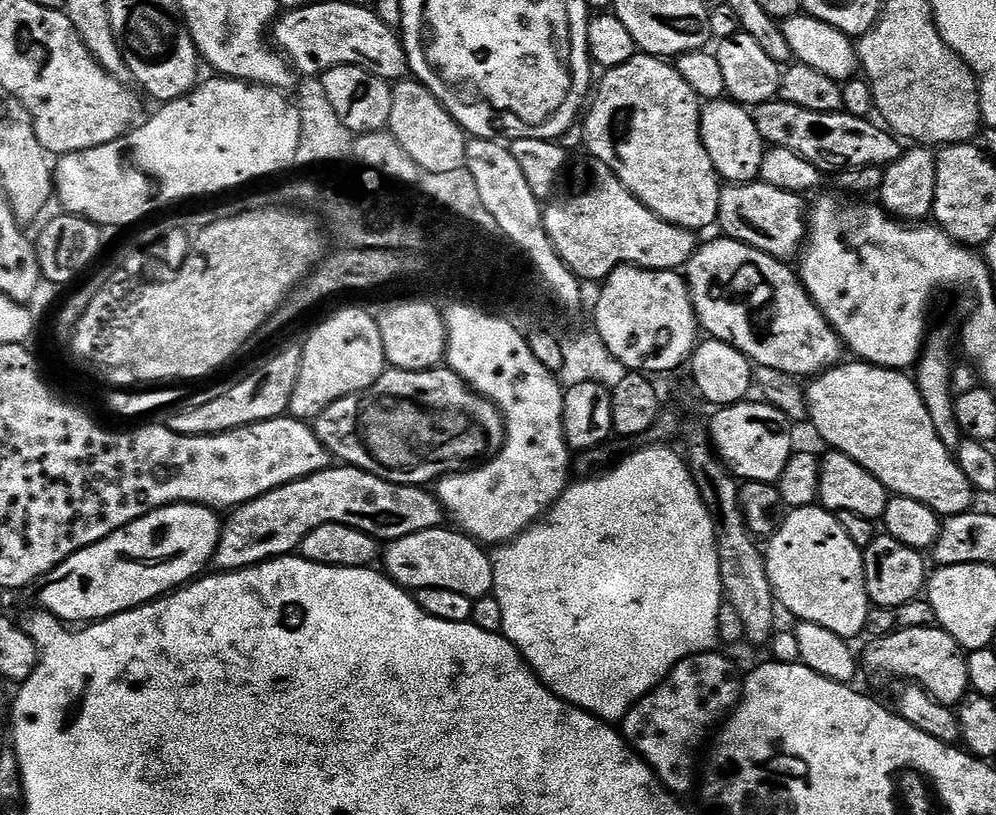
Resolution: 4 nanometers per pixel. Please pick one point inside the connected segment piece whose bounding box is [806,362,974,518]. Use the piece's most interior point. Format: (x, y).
(876, 416)

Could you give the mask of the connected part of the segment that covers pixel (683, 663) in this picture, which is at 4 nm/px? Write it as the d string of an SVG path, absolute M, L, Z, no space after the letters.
M700 652L677 662L672 673L647 692L622 721L622 735L632 751L652 767L661 784L673 794L691 790L696 780L692 761L696 751L703 746L708 731L731 713L742 695L742 680L736 677L735 666L718 653Z

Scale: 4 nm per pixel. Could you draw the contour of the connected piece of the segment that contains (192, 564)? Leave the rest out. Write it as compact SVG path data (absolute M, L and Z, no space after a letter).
M171 504L130 522L114 534L78 550L53 572L48 573L43 585L45 588L40 592L39 607L69 625L80 626L85 622L108 620L114 614L122 614L168 595L197 579L207 569L204 567L209 567L212 556L216 553L222 527L221 517L216 516L219 515L203 504Z

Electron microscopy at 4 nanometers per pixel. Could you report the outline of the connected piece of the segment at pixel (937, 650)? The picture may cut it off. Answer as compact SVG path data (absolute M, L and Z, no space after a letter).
M898 628L885 636L873 639L873 644L862 652L862 660L872 668L881 668L892 676L901 676L904 682L919 684L938 702L956 706L969 695L965 649L945 628Z

